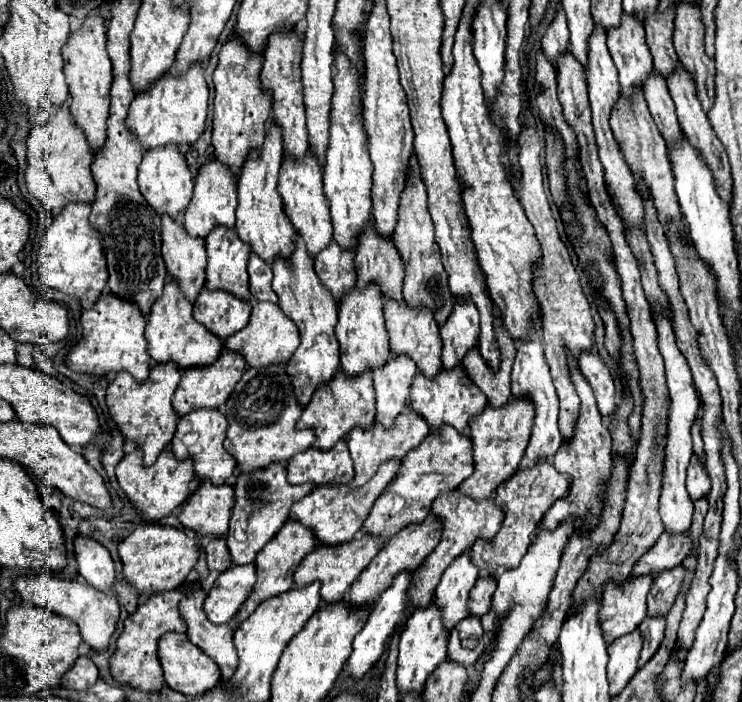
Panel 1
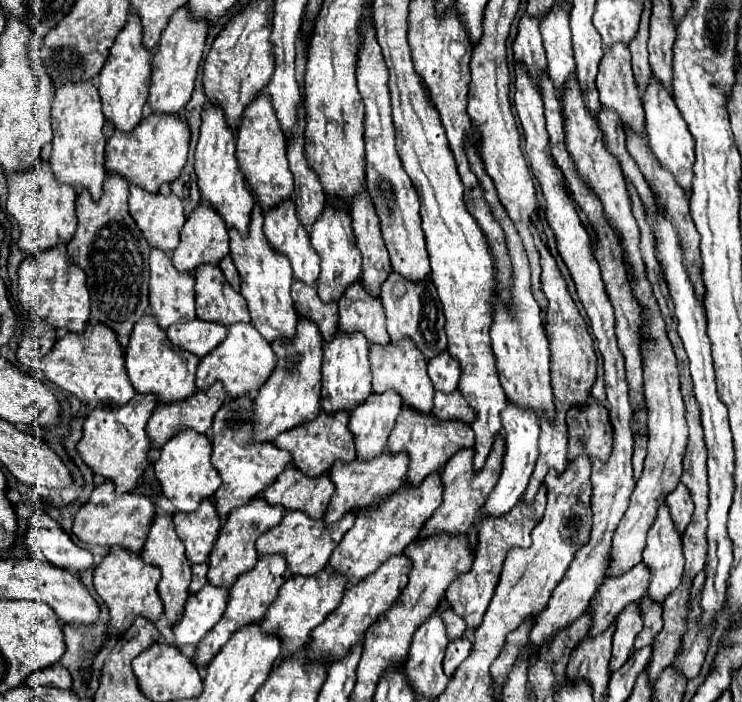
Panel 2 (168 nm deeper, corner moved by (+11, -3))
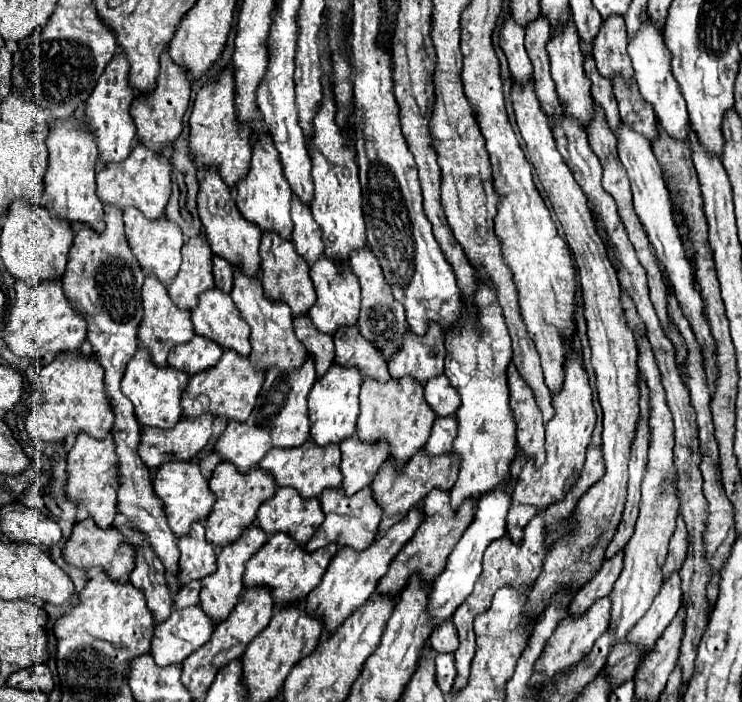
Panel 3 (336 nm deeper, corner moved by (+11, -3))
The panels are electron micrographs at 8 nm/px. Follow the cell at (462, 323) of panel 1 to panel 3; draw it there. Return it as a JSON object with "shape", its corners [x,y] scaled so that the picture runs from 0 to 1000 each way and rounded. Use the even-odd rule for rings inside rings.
{"shape":[[[597,531],[589,537],[581,537],[573,546],[573,568],[589,591],[613,591],[616,588],[619,563]]]}

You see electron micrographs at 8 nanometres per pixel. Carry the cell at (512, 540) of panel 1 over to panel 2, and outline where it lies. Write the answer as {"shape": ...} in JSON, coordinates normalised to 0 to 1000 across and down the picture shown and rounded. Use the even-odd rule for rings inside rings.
{"shape":[[[735,691],[726,697],[721,714],[716,719],[699,714],[691,728],[686,728],[678,736],[651,736],[643,745],[643,759],[646,759],[646,779],[643,779],[643,791],[640,791],[640,802],[635,808],[635,813],[616,819],[616,825],[608,830],[605,842],[602,842],[602,859],[605,865],[627,882],[629,896],[637,899],[643,896],[643,890],[648,887],[659,856],[664,850],[664,842],[670,836],[673,819],[675,819],[675,808],[681,799],[681,791],[686,782],[691,779],[713,779],[713,768],[716,768],[716,756],[718,751],[729,742],[729,734],[735,728],[735,717],[737,717],[737,702],[735,702]]]}

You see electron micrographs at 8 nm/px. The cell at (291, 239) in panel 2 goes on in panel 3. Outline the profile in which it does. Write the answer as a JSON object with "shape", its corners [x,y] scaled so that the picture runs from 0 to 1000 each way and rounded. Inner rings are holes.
{"shape":[[[357,329],[352,338],[349,360],[352,360],[352,400],[357,417],[368,426],[384,429],[398,452],[419,440],[419,434],[425,432],[425,409],[416,395],[416,375],[411,375],[411,369],[398,358],[395,343],[381,340],[368,329]]]}

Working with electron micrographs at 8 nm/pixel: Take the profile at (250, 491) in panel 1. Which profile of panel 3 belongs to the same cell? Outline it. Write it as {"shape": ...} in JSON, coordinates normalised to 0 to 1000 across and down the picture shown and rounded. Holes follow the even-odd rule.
{"shape":[[[338,745],[336,751],[330,751],[330,756],[325,759],[322,768],[317,768],[306,779],[298,779],[298,785],[292,791],[292,813],[279,819],[276,825],[271,825],[271,833],[274,833],[271,836],[271,865],[276,865],[276,870],[282,870],[282,876],[290,876],[292,885],[301,885],[311,873],[311,865],[319,862],[322,848],[327,842],[330,802],[357,771],[360,771],[360,759],[346,745]]]}

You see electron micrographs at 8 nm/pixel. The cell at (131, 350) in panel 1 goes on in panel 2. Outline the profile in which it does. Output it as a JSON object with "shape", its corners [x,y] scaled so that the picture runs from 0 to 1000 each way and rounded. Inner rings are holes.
{"shape":[[[117,460],[115,474],[90,474],[82,486],[77,486],[69,503],[58,509],[58,531],[69,546],[101,563],[115,577],[125,574],[155,580],[168,577],[182,563],[179,548],[168,534],[166,500],[155,483],[155,474],[136,460]]]}

